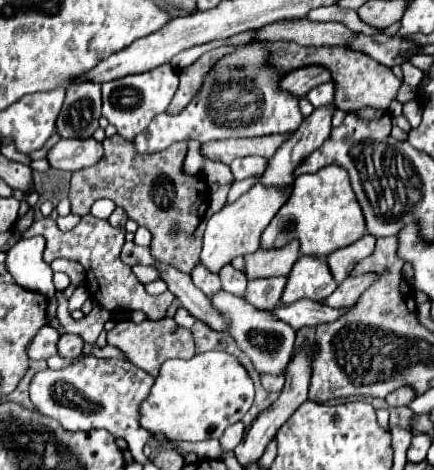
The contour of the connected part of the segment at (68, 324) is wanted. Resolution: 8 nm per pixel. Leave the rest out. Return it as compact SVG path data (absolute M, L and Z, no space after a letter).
M57 293L55 299L57 299L57 319L69 333L83 337L83 341L97 341L99 333L103 331L103 325L111 319L111 313L107 309L103 309L101 305L95 305L89 315L85 315L81 321L75 321L69 315L67 299L61 293Z

